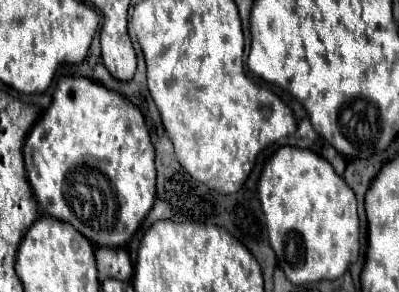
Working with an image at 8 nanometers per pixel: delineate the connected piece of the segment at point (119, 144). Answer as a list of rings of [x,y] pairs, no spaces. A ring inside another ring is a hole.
[[[61,77],[53,103],[33,125],[23,159],[43,213],[71,223],[97,247],[125,247],[155,203],[155,149],[141,111],[123,95],[85,77]]]

